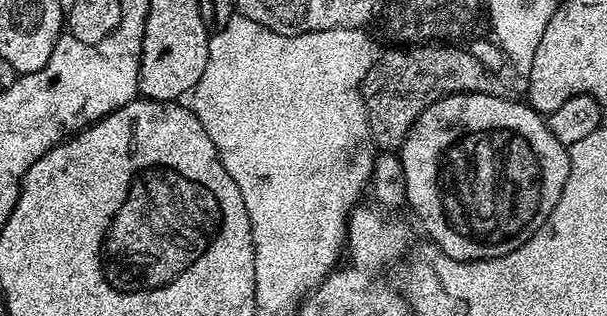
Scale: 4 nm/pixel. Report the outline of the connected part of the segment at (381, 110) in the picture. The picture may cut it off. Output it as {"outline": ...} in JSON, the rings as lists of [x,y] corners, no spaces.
{"outline":[[[416,43],[411,47],[400,47],[404,49],[392,49],[389,53],[384,53],[375,58],[374,64],[371,69],[368,71],[367,77],[364,78],[364,83],[362,86],[362,92],[364,95],[364,107],[366,110],[366,125],[367,128],[372,128],[372,137],[377,141],[381,146],[379,147],[384,151],[396,151],[399,150],[400,146],[404,144],[404,140],[408,138],[408,132],[412,129],[412,124],[418,120],[418,118],[422,115],[422,111],[426,111],[426,107],[430,107],[434,102],[438,99],[442,99],[443,97],[449,97],[450,95],[454,95],[455,93],[494,93],[497,95],[503,94],[504,90],[504,81],[499,72],[494,70],[488,70],[485,66],[482,65],[472,55],[469,53],[467,48],[462,47],[459,49],[459,44],[456,43]]]}

